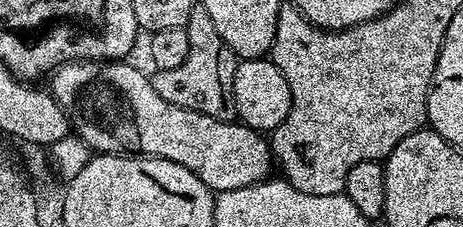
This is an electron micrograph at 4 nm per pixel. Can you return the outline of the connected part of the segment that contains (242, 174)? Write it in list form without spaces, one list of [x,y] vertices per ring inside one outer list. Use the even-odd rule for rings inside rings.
[[[72,60],[50,73],[51,95],[67,112],[74,135],[83,139],[92,153],[138,154],[177,162],[216,194],[248,188],[272,175],[270,143],[255,129],[165,102],[153,90],[151,76],[127,63],[131,62]]]

